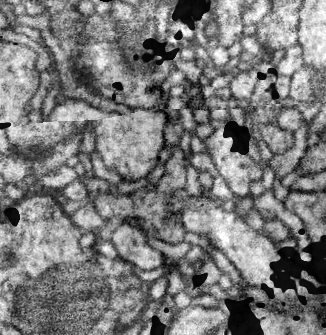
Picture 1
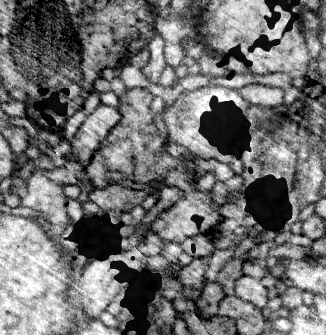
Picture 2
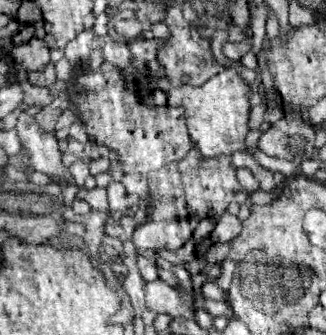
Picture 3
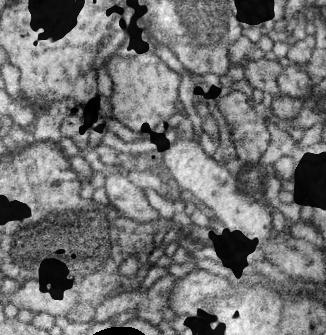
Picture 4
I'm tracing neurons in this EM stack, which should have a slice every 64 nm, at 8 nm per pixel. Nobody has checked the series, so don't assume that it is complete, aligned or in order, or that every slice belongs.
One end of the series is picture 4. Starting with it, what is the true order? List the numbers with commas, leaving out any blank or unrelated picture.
4, 1, 2, 3

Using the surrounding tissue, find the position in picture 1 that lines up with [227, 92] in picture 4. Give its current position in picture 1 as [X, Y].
[215, 129]

